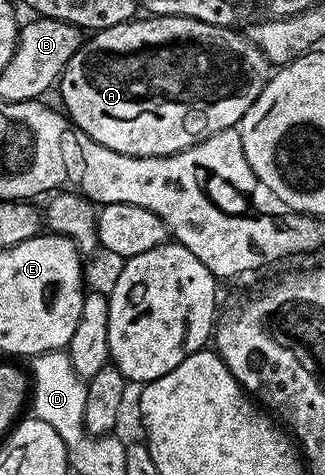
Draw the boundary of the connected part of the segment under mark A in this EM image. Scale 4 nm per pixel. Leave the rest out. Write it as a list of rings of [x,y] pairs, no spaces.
[[[142,16],[140,19],[124,21],[115,27],[107,27],[94,32],[93,37],[84,42],[77,54],[65,65],[61,73],[59,90],[61,89],[61,101],[64,112],[70,121],[93,140],[103,147],[111,147],[111,151],[119,151],[123,155],[135,155],[136,157],[166,157],[175,155],[192,145],[198,145],[203,139],[215,135],[224,129],[240,126],[243,115],[247,115],[247,107],[259,99],[263,87],[271,76],[271,62],[265,58],[263,51],[249,40],[244,32],[236,33],[236,28],[215,23],[203,23],[199,19],[183,19],[182,17],[151,17]]]

